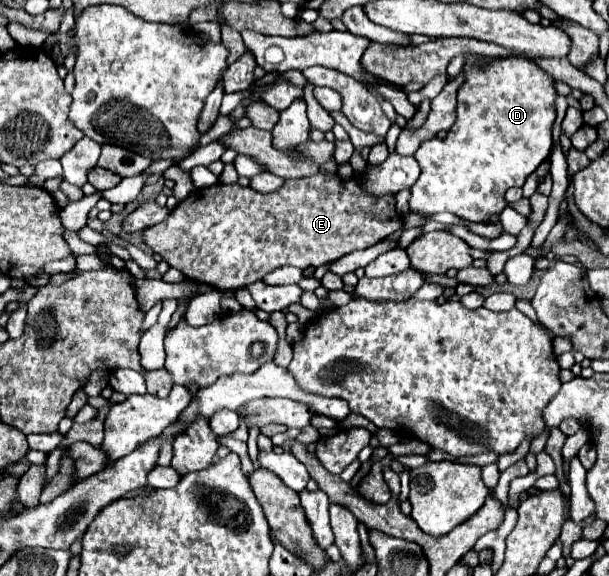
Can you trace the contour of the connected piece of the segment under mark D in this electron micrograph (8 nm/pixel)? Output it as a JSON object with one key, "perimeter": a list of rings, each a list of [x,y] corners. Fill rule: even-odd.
{"perimeter":[[[466,53],[462,67],[466,77],[458,89],[458,119],[444,139],[426,139],[414,153],[422,173],[410,187],[410,211],[420,213],[454,213],[468,221],[486,221],[490,215],[500,213],[506,207],[504,193],[508,187],[522,187],[526,177],[538,169],[538,165],[550,155],[552,129],[556,123],[556,87],[554,79],[542,71],[532,59],[510,57],[486,57]]]}

